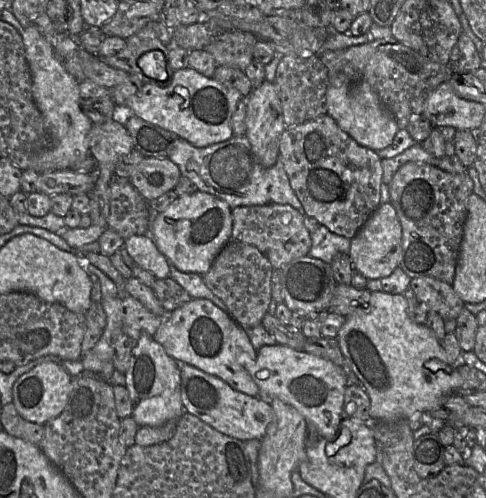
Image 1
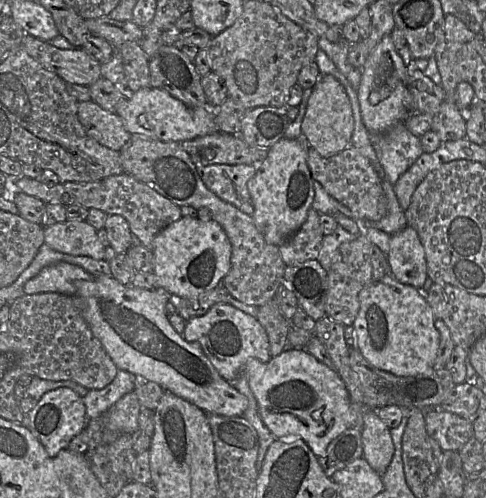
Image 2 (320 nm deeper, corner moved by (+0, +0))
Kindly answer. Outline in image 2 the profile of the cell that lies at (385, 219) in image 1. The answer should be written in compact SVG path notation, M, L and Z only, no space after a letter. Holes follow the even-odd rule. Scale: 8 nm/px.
M407 225L391 235L386 254L390 274L399 282L422 291L428 278L423 245L415 229Z

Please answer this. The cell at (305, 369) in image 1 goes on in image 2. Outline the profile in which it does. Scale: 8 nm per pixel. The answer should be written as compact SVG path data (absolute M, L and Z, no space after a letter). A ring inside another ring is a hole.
M305 349L284 350L268 362L251 358L244 369L259 415L276 439L300 438L321 457L333 439L353 427L352 402L344 382Z

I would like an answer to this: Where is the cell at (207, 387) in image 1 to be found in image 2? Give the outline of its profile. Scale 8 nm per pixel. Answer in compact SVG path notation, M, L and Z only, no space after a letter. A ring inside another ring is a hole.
M93 276L90 280L75 281L76 295L82 300L82 313L93 335L120 370L132 373L141 380L160 385L166 392L194 404L205 413L222 416L242 416L249 400L233 384L222 378L202 350L187 342L170 324L165 309L171 294L161 288L137 288L123 285L113 277Z

